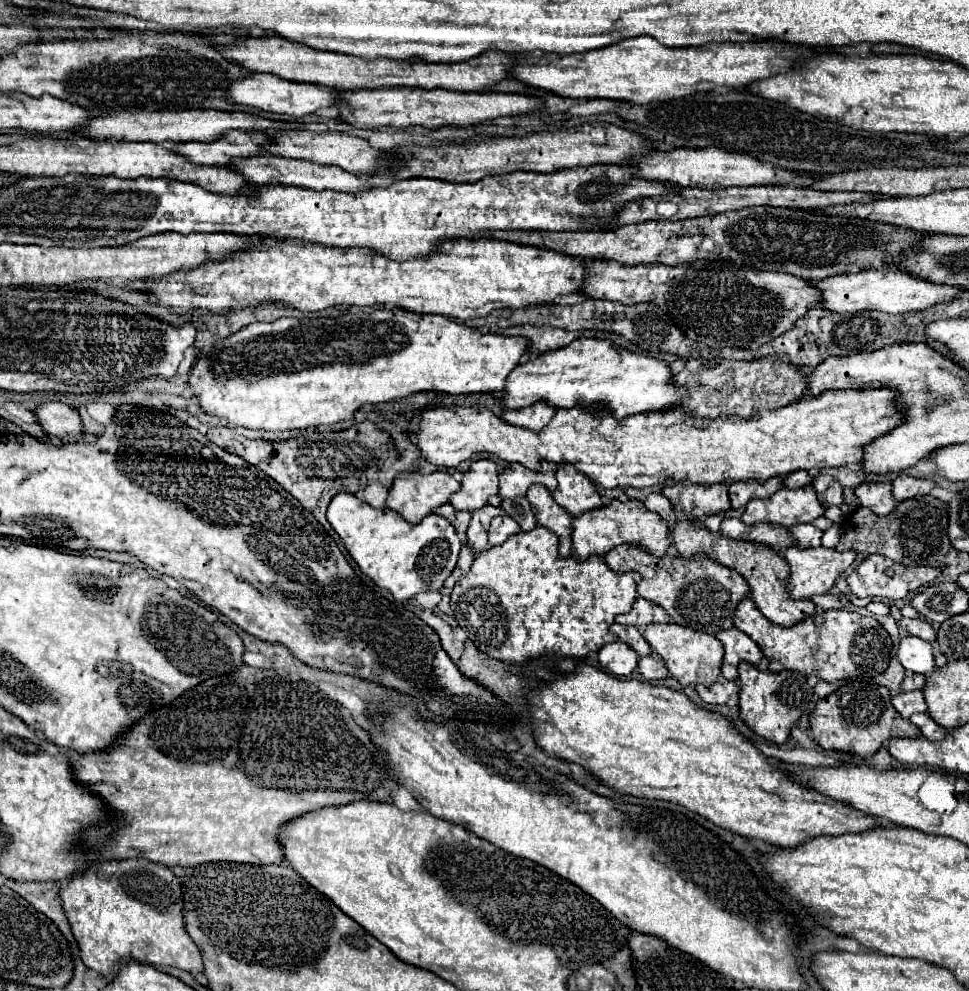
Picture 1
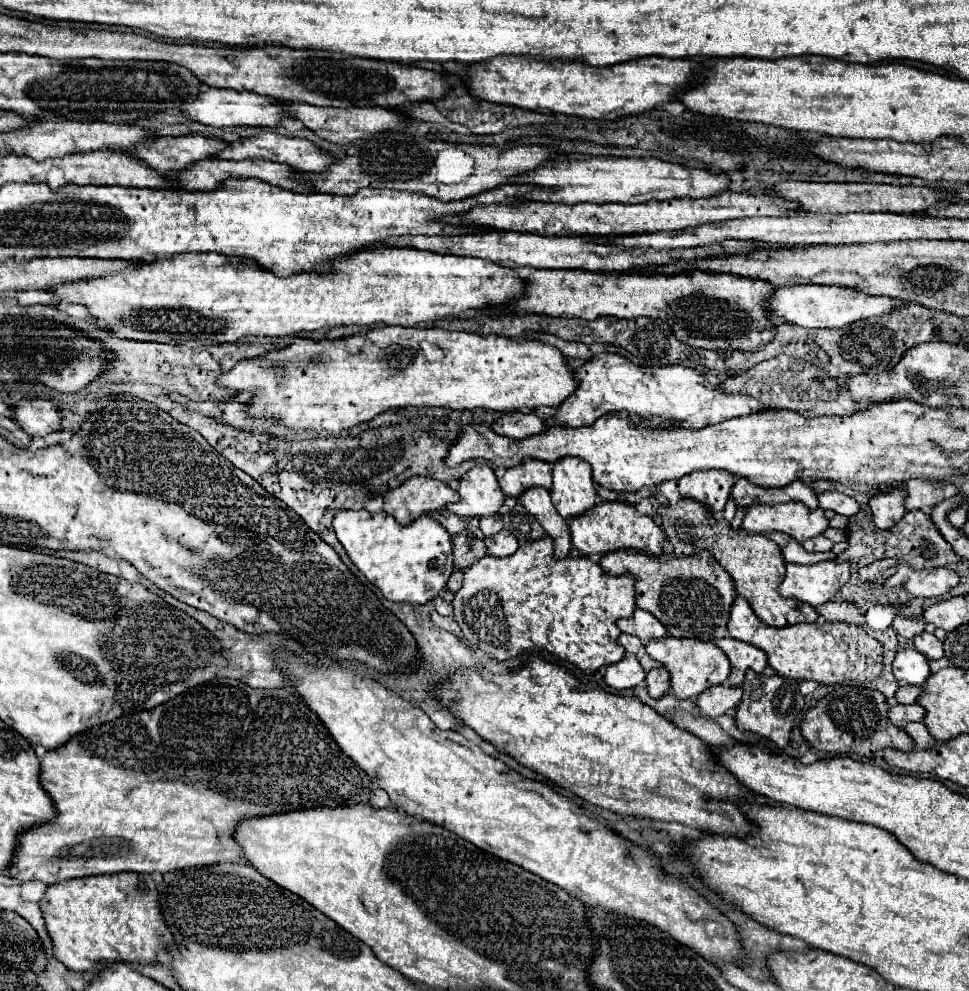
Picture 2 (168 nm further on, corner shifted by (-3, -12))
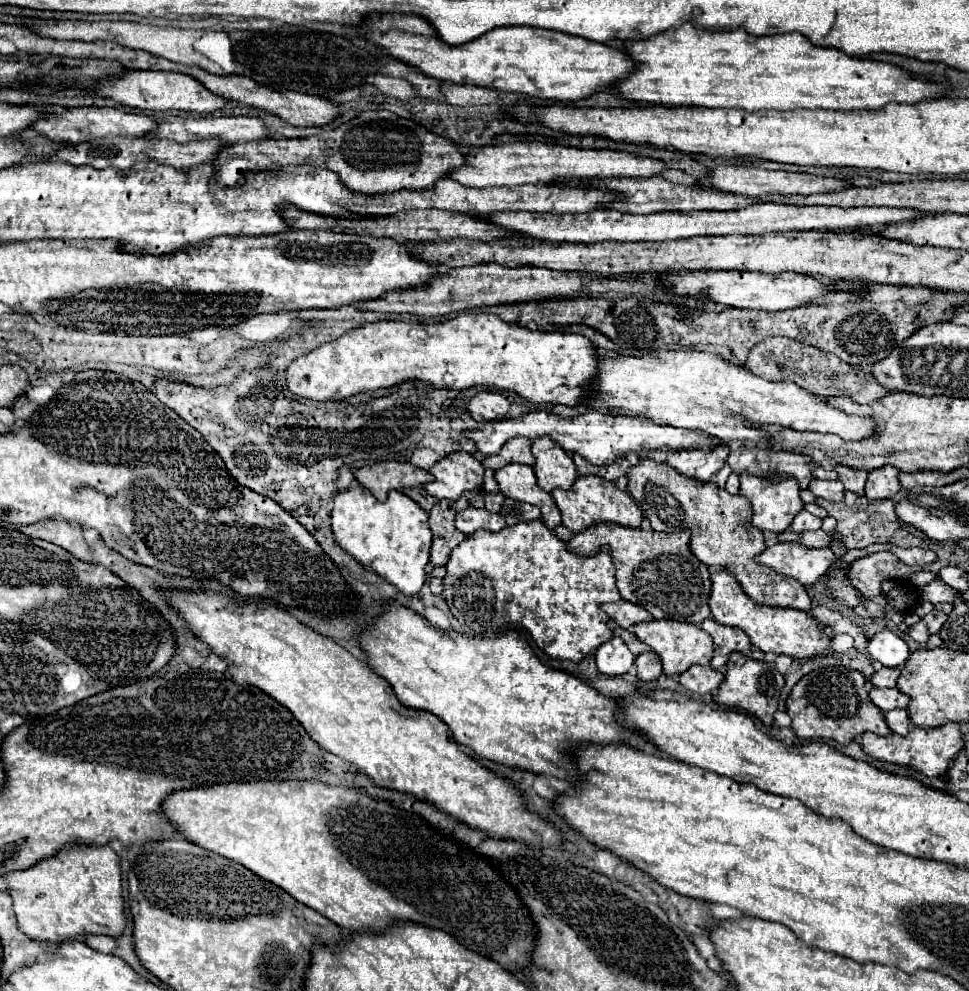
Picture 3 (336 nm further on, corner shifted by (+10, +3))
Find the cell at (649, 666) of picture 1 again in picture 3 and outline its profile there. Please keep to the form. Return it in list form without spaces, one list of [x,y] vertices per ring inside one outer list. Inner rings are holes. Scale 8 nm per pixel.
[[[654,652],[640,654],[640,656],[636,658],[636,668],[638,668],[638,678],[640,678],[642,682],[656,680],[656,678],[662,674],[660,658],[658,658]]]

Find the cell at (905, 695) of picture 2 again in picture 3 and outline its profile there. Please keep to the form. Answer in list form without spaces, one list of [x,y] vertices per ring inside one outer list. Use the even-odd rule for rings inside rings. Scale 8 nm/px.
[[[882,668],[882,670],[874,672],[872,684],[882,686],[882,688],[894,688],[898,676],[900,676],[900,668]]]

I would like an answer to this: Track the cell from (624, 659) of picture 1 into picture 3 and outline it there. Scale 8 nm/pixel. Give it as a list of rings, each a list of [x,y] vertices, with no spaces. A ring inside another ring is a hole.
[[[614,636],[612,640],[608,640],[606,644],[602,644],[596,650],[598,672],[606,674],[606,676],[622,676],[622,674],[626,674],[632,668],[634,658],[636,656],[628,650],[628,646],[618,636]]]

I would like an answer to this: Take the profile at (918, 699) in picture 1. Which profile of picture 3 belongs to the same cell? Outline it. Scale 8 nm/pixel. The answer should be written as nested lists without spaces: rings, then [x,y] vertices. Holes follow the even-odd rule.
[[[872,688],[870,690],[870,700],[882,710],[882,712],[888,712],[888,710],[894,710],[894,708],[906,708],[910,698],[900,692],[898,688],[890,688],[890,690],[884,690],[884,688]]]

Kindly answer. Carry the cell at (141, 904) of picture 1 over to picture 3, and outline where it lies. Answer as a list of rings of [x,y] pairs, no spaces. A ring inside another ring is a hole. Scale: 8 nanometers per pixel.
[[[70,846],[60,850],[52,858],[44,858],[38,866],[10,872],[6,878],[6,890],[14,898],[14,912],[18,918],[20,930],[38,942],[62,944],[68,940],[84,940],[90,934],[104,934],[112,938],[120,938],[126,928],[124,914],[124,896],[122,896],[122,868],[118,854],[106,848],[90,848],[90,846]]]

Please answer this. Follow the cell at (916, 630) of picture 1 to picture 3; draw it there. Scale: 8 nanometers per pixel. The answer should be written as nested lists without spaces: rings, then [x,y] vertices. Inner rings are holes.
[[[920,620],[918,624],[914,624],[914,626],[910,626],[908,628],[908,632],[906,632],[910,638],[914,638],[918,644],[926,644],[928,642],[928,628],[926,628],[926,624]]]

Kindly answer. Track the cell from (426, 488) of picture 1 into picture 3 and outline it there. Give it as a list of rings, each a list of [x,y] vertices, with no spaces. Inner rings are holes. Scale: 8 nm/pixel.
[[[382,462],[382,464],[374,464],[374,466],[364,466],[354,470],[356,480],[368,488],[380,502],[384,502],[388,498],[390,490],[404,490],[404,488],[412,488],[412,486],[424,486],[430,480],[434,480],[434,476],[410,462]]]

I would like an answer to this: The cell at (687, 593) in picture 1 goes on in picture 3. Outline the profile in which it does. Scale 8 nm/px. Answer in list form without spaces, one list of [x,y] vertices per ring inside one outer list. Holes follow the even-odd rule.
[[[618,524],[590,526],[574,534],[568,542],[570,552],[578,556],[596,556],[606,546],[616,566],[616,582],[624,600],[646,608],[656,620],[678,620],[702,624],[710,618],[710,570],[690,550],[690,532],[646,532],[630,530]]]

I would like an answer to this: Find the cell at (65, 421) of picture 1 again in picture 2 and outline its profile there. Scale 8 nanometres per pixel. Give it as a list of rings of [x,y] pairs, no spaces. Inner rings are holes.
[[[21,399],[13,407],[13,419],[31,437],[45,437],[51,431],[59,431],[59,411],[53,401],[47,399]]]

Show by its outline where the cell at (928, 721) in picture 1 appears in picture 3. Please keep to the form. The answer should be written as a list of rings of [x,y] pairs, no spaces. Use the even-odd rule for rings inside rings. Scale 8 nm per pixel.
[[[890,710],[884,714],[888,726],[892,732],[906,736],[906,732],[910,732],[910,718],[906,710]]]

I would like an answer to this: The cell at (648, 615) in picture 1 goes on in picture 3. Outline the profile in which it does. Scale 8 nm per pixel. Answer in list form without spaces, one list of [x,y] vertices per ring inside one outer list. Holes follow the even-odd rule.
[[[618,600],[612,604],[602,604],[602,610],[622,628],[632,628],[638,622],[650,622],[654,620],[650,612],[646,612],[642,606],[632,604],[628,600]]]

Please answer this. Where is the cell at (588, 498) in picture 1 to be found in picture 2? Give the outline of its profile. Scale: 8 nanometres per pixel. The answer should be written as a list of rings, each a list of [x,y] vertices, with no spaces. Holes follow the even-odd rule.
[[[563,457],[553,465],[553,505],[565,519],[579,515],[595,505],[591,465],[579,457]]]

